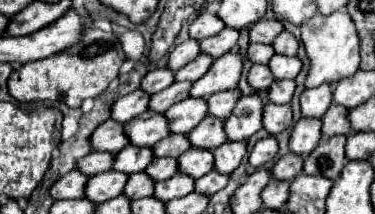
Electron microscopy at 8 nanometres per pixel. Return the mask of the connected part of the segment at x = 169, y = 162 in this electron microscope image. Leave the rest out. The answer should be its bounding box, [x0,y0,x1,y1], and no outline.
[147,157,177,181]

